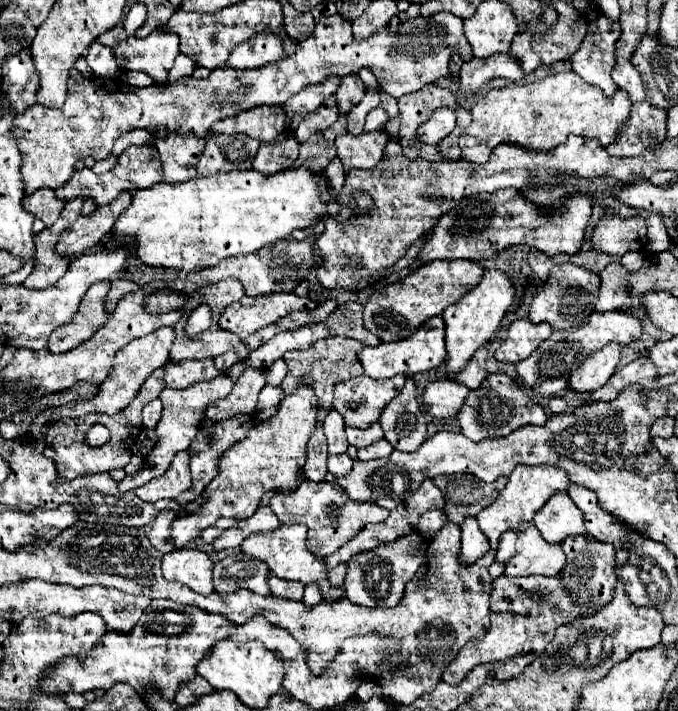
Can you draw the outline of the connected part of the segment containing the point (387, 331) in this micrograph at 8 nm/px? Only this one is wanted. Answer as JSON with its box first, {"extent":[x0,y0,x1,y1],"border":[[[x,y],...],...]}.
{"extent":[363,260,483,342],"border":[[[435,260],[417,268],[403,280],[375,292],[363,308],[365,328],[381,342],[397,342],[411,336],[425,320],[439,316],[447,306],[459,302],[483,278],[483,268],[469,260]]]}

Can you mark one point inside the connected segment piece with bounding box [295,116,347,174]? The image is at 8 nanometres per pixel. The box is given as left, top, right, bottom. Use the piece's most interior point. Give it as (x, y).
(319, 150)

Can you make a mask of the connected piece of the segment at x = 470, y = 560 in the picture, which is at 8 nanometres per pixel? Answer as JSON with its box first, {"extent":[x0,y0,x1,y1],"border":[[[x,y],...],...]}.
{"extent":[459,516,489,566],"border":[[[467,516],[465,522],[461,524],[461,552],[459,552],[459,564],[471,566],[475,564],[481,556],[489,552],[489,540],[487,536],[479,530],[477,518]]]}

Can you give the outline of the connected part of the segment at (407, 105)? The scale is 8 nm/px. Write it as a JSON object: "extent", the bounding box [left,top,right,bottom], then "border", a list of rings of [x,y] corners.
{"extent":[399,84,472,156],"border":[[[427,84],[427,88],[421,88],[413,94],[399,98],[399,110],[401,110],[401,130],[399,130],[399,142],[403,146],[403,152],[407,156],[407,146],[421,142],[417,138],[417,128],[429,118],[431,112],[437,108],[451,108],[457,112],[457,126],[468,127],[472,122],[469,111],[461,108],[453,96],[453,92],[437,86]]]}

